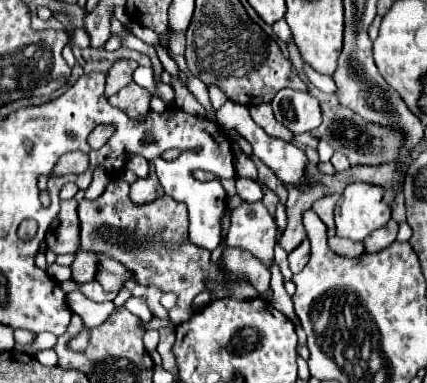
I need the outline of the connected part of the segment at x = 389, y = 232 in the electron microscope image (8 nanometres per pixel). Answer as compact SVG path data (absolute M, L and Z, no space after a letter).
M390 219L384 227L376 229L374 233L370 233L370 237L364 239L366 253L376 253L376 251L382 251L384 247L392 245L396 241L396 233L398 233L398 223L394 219Z

